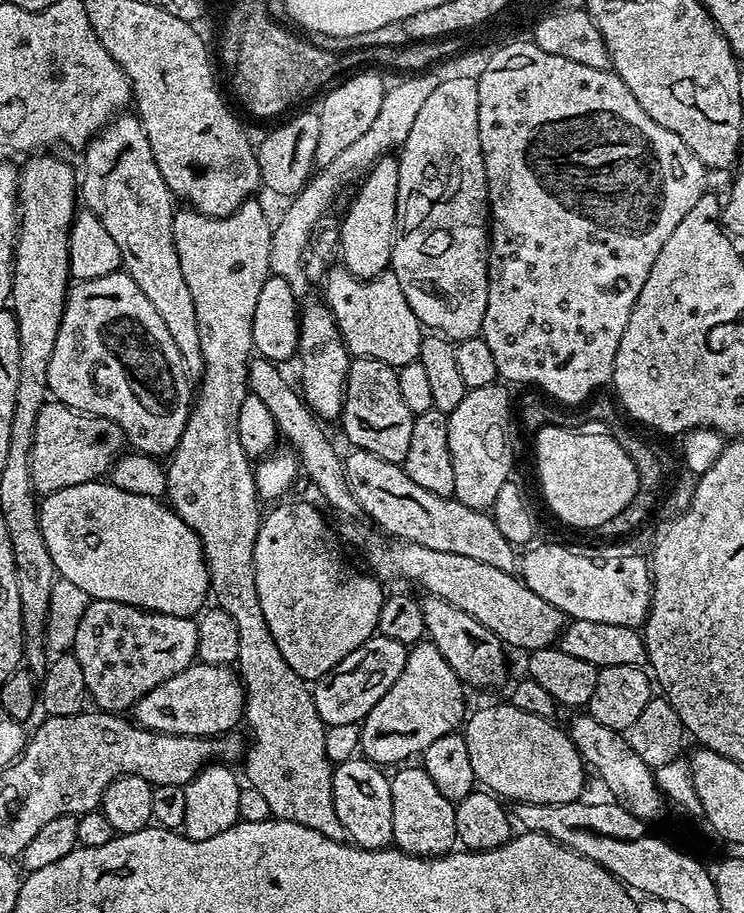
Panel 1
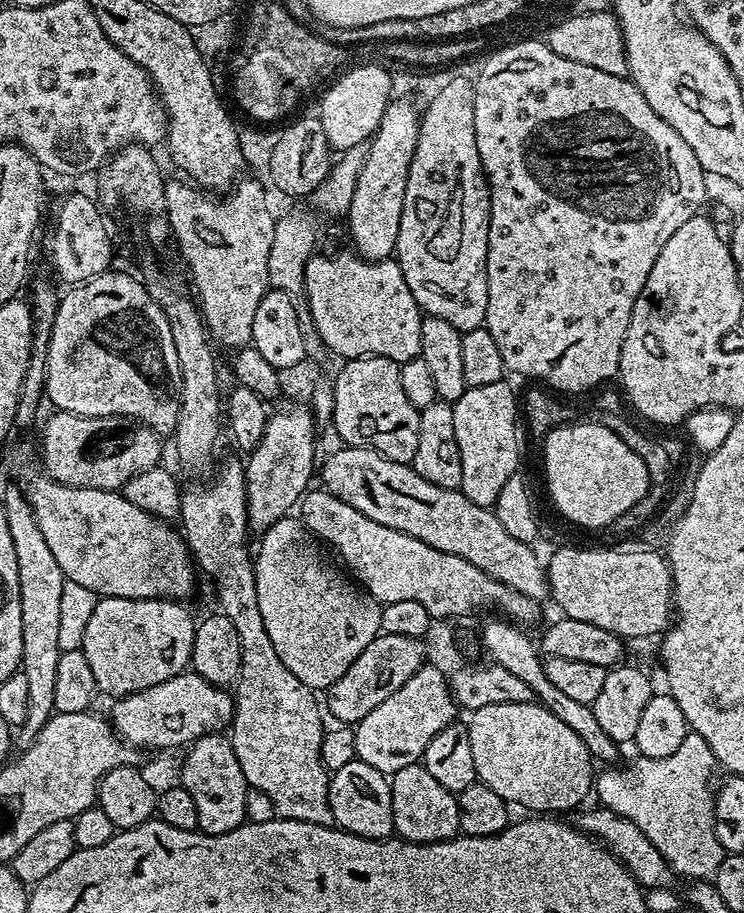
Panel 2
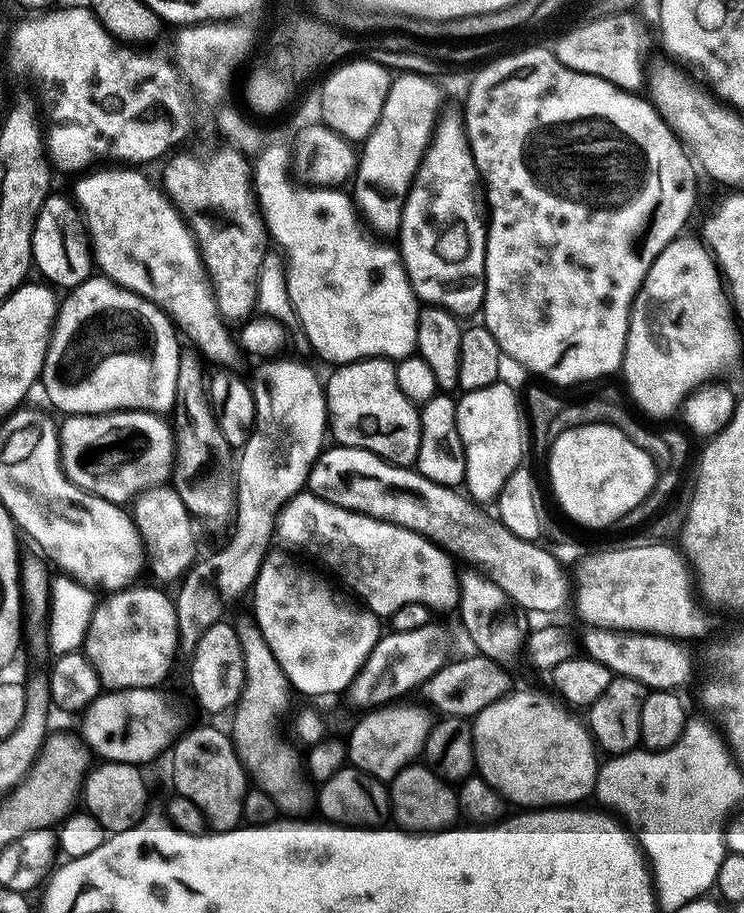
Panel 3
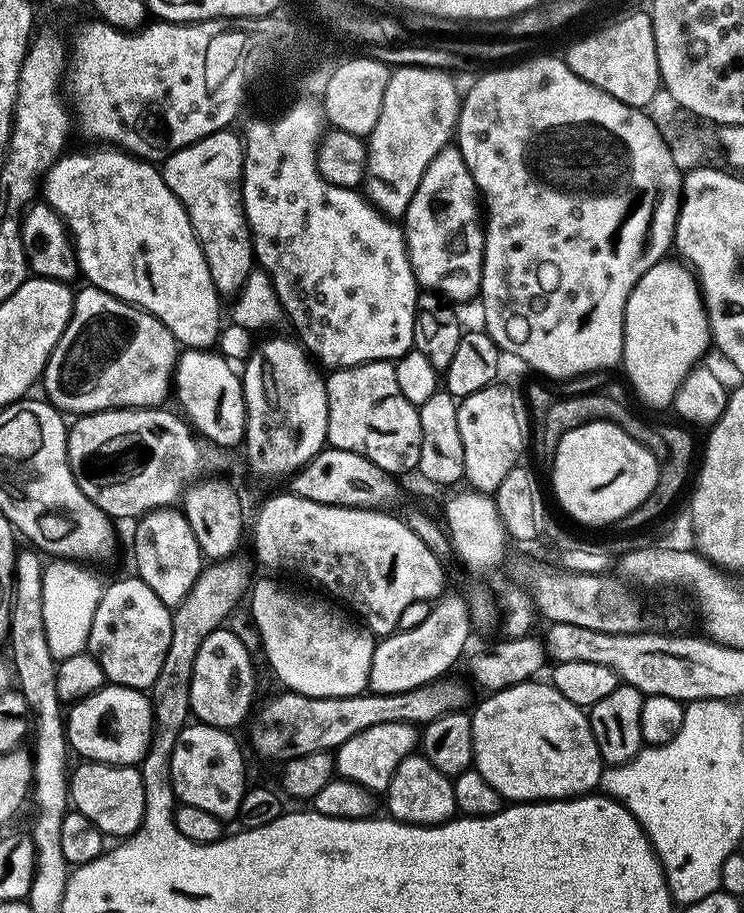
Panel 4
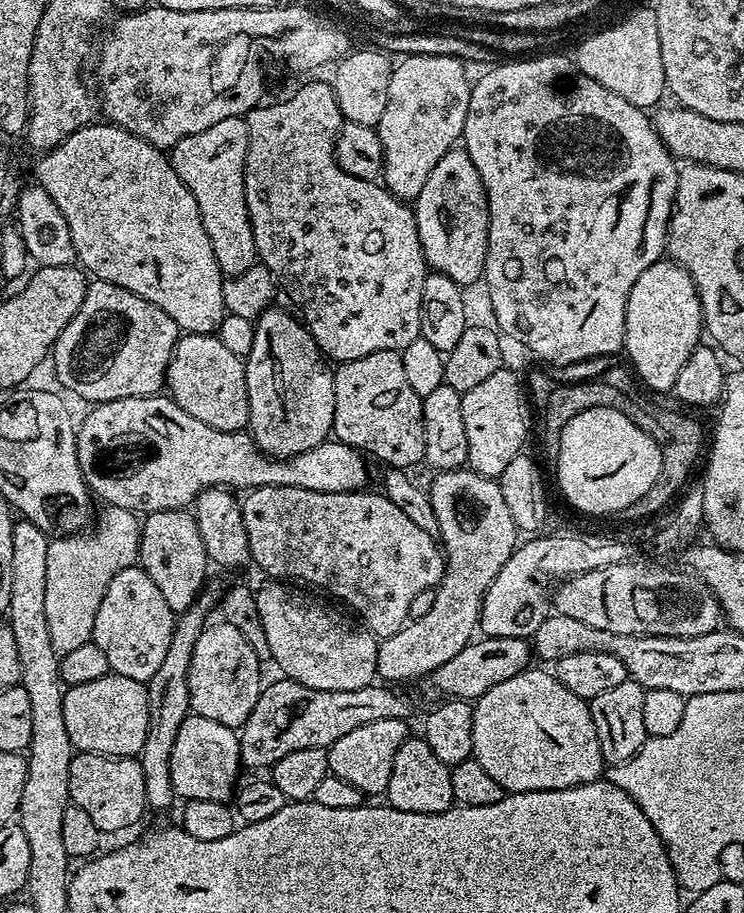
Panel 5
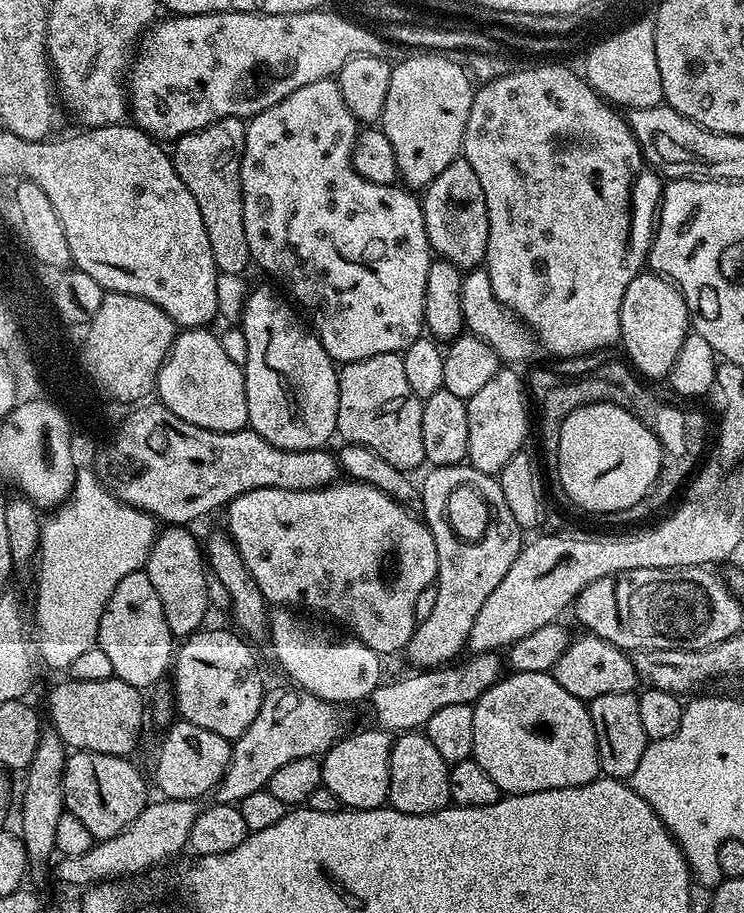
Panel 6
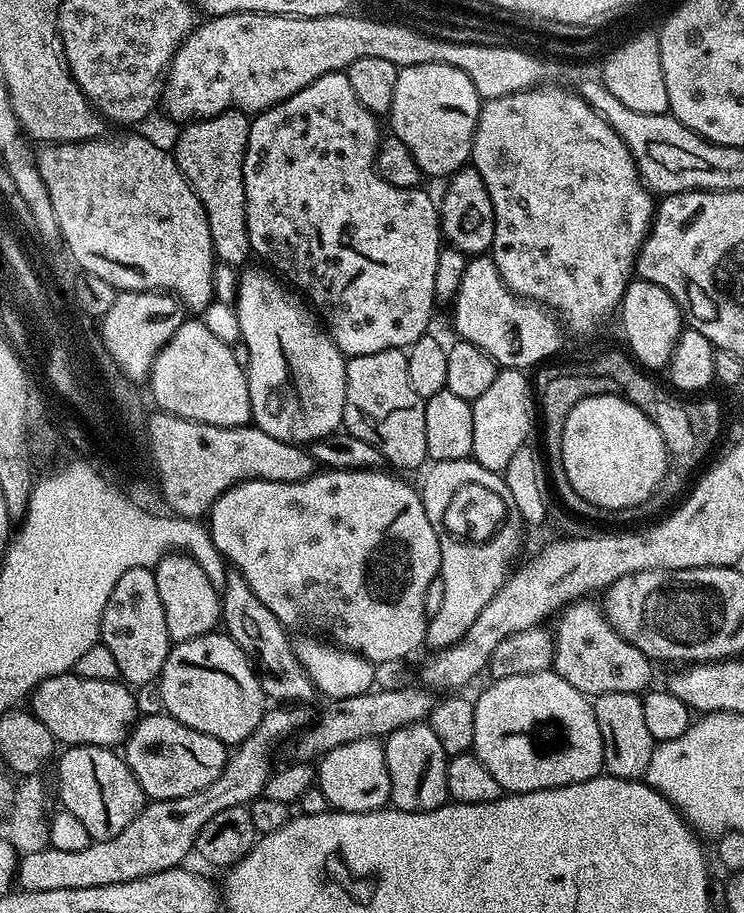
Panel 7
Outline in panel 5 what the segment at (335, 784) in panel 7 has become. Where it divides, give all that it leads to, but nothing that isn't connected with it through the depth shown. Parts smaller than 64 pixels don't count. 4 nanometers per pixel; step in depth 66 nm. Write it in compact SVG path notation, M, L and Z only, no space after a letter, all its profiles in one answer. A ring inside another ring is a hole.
M386 718L382 722L366 722L366 726L358 726L358 730L350 730L350 734L338 738L338 742L334 742L331 748L327 749L329 773L357 788L362 794L387 793L396 751L410 736L408 726L403 720Z

